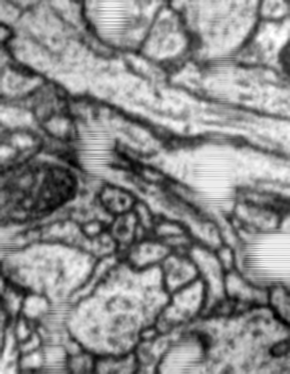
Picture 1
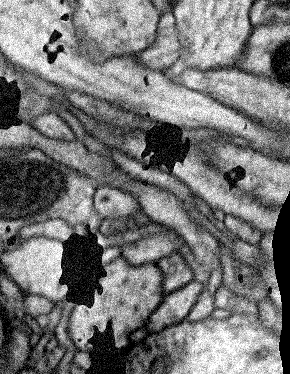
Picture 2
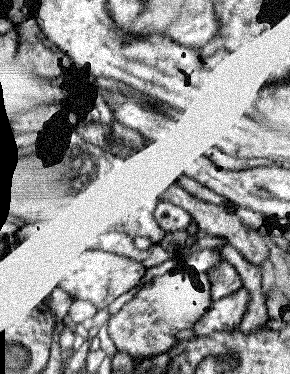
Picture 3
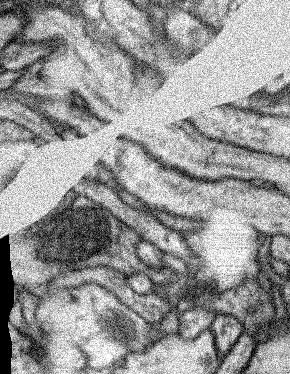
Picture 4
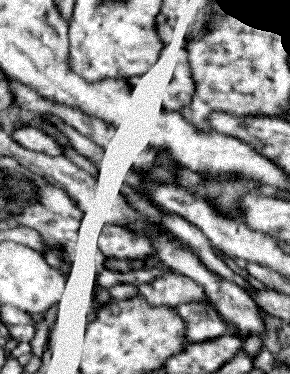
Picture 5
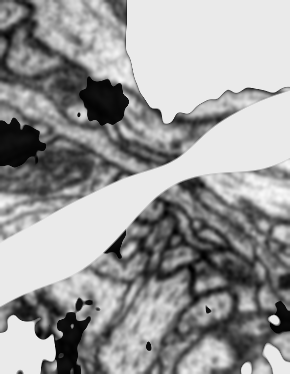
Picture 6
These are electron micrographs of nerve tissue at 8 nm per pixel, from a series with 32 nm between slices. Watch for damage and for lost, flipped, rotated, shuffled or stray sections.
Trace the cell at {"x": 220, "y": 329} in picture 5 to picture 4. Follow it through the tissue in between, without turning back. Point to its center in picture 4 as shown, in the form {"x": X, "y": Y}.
{"x": 226, "y": 331}

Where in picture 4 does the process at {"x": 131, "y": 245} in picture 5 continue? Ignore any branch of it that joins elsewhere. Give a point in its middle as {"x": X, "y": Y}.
{"x": 148, "y": 254}

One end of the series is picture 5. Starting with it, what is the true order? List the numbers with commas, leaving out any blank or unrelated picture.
5, 2, 3, 1, 6, 4

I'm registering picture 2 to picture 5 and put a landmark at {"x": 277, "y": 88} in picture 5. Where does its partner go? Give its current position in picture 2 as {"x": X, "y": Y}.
{"x": 235, "y": 41}

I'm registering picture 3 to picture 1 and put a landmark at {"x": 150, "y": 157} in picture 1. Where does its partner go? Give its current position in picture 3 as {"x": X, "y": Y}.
{"x": 200, "y": 174}

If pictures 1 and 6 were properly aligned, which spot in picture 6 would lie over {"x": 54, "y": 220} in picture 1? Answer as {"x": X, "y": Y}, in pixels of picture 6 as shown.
{"x": 61, "y": 196}

